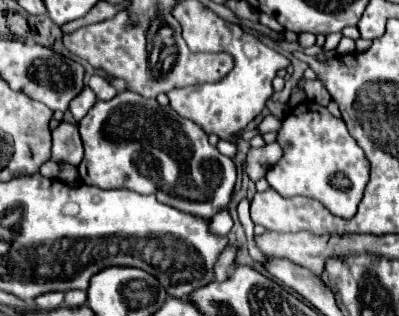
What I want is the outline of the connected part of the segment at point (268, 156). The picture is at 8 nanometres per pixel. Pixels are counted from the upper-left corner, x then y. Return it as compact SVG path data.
M278 142L274 144L266 144L264 148L252 148L248 152L248 158L246 158L246 172L250 176L250 180L258 182L266 176L266 172L282 158L282 148Z

